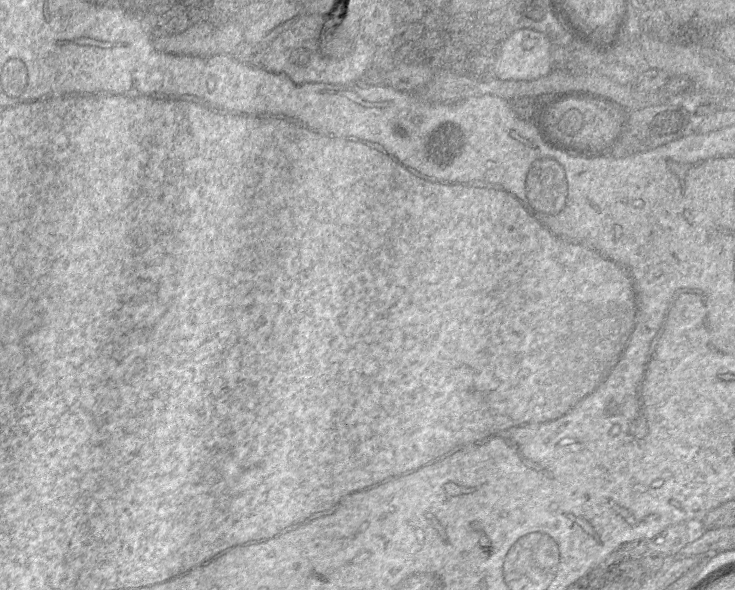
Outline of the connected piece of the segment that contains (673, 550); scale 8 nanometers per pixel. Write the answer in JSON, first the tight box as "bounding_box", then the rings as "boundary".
{"bounding_box":[647,520,705,557],"boundary":[[[690,520],[670,526],[647,541],[648,552],[673,557],[686,545],[699,539],[705,530],[702,520]]]}

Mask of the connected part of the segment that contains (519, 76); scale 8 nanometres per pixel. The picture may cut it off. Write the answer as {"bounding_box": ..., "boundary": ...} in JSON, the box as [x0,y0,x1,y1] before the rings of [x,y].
{"bounding_box":[495,29,552,81],"boundary":[[[532,29],[514,31],[501,45],[495,77],[507,81],[532,81],[552,71],[552,42]]]}

